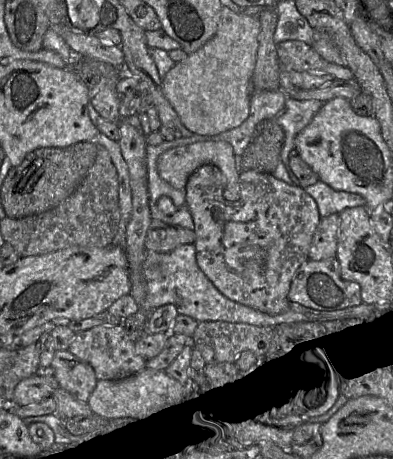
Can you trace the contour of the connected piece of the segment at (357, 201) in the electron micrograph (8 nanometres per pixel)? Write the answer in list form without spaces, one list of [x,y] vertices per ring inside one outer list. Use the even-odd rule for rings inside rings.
[[[321,180],[304,190],[316,201],[321,218],[332,214],[340,215],[347,208],[366,206],[366,201],[361,195],[337,191]]]

